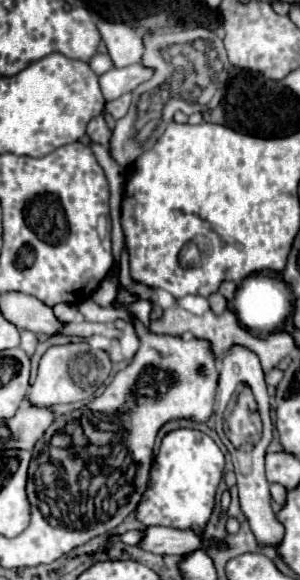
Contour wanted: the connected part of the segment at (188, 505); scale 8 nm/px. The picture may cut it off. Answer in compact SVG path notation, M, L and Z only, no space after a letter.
M178 429L164 437L160 455L150 473L150 485L138 505L138 519L144 525L166 525L176 529L198 529L202 533L214 509L216 487L224 471L224 453L196 429Z

